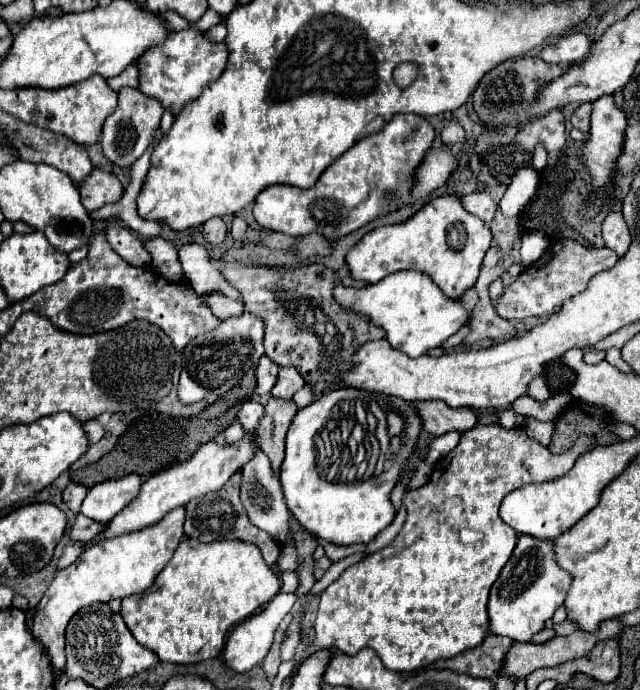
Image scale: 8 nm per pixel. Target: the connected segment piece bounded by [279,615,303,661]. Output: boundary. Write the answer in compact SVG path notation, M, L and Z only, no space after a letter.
M293 615L291 621L289 621L289 625L287 625L287 637L283 639L281 649L279 649L283 661L285 661L285 659L291 659L291 657L297 653L297 645L299 645L299 641L301 641L301 637L299 637L301 619L303 619L303 615Z

